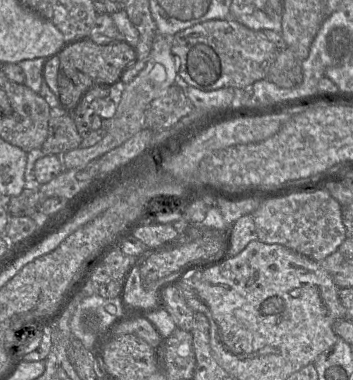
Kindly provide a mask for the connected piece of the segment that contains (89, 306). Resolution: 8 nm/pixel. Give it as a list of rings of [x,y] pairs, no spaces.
[[[119,291],[117,297],[110,299],[102,298],[99,294],[83,298],[69,321],[72,337],[91,350],[97,335],[105,330],[125,307]]]

